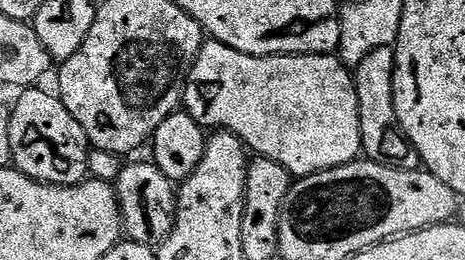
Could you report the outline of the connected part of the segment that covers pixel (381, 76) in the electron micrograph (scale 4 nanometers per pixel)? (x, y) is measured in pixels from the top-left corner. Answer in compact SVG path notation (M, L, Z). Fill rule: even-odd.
M378 48L353 70L357 106L360 112L360 132L363 139L362 155L375 166L402 169L403 159L409 153L409 145L401 135L395 119L395 91L393 74L395 73L395 49Z

